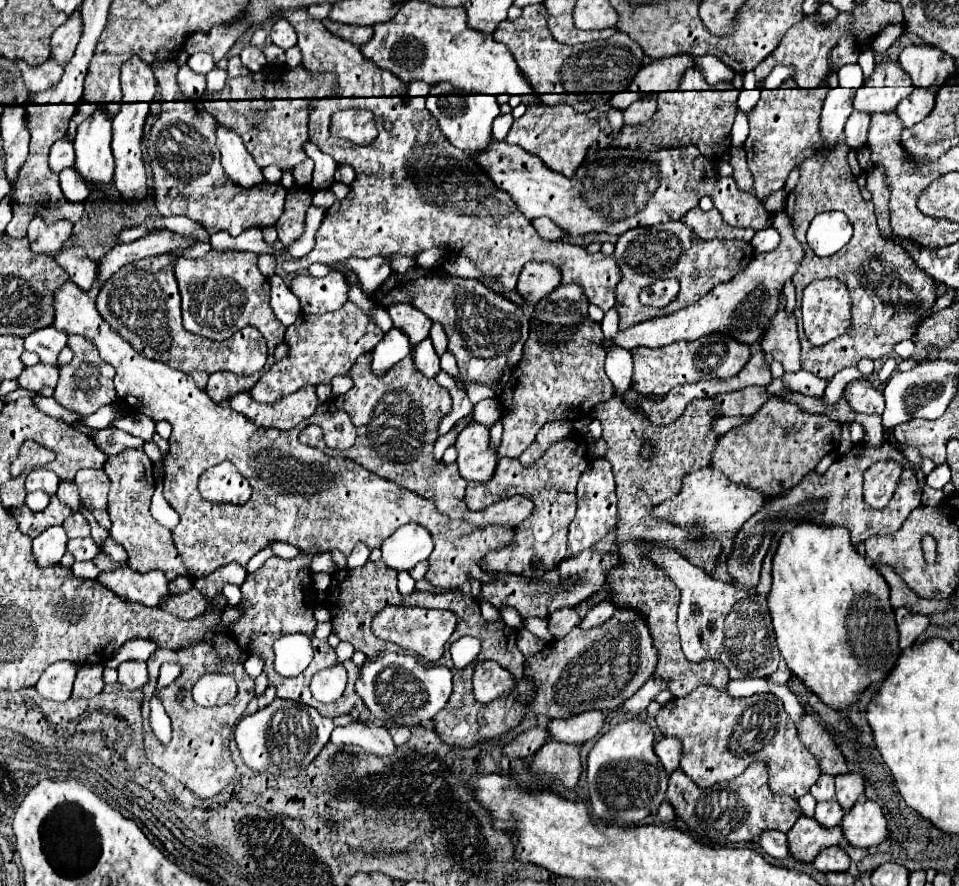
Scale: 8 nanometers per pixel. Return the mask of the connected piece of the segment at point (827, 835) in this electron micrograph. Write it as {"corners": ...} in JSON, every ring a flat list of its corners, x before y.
{"corners":[[801,815,791,831,787,831,789,853,793,859,801,863,813,863,817,853,829,845,839,845,843,839,841,827,825,829,815,819]]}

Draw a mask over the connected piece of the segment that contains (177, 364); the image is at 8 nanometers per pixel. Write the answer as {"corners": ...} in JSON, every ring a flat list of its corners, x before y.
{"corners":[[171,253,153,255,151,259,141,259,139,263,131,263,115,273,97,295,99,315,111,325,111,329,127,339,137,353,191,375,201,389,205,389,209,375,215,371,227,369,243,375,261,371,267,361,267,343,255,327,245,327,227,341,213,341,183,329,181,295,173,271,175,257,177,255]]}

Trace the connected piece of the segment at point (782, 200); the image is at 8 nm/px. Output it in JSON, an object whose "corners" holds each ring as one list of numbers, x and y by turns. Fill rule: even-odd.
{"corners":[[781,189,769,195,765,199,763,206,771,213,771,215,775,215,785,210,786,200,787,194,784,189]]}

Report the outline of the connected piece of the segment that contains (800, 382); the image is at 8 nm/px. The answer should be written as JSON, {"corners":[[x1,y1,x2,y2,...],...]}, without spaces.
{"corners":[[803,369,799,373,785,373,783,383,791,391,811,395,811,397,821,397,825,391,825,379,819,379,819,377,811,375,809,371,803,371]]}

